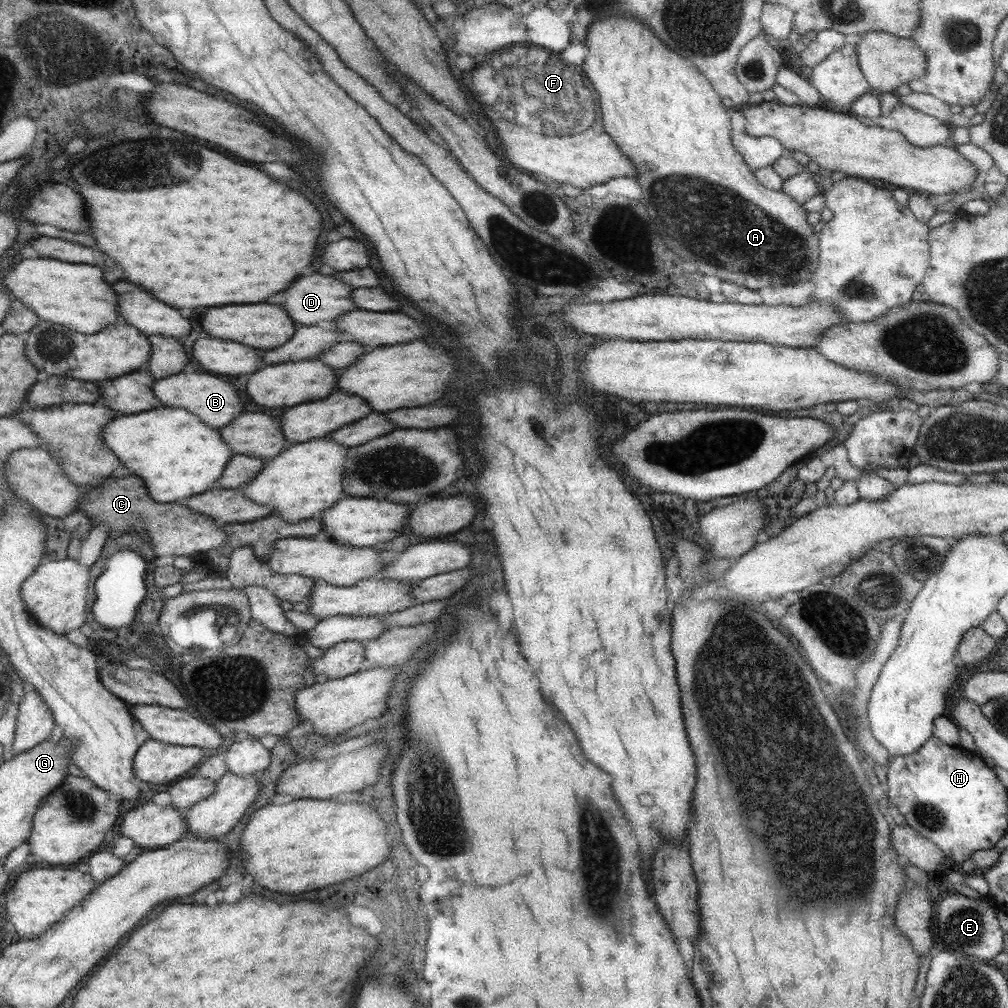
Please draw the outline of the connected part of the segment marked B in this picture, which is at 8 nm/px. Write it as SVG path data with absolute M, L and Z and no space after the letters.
M181 370L177 374L155 379L150 387L160 406L185 408L209 428L225 426L233 417L243 412L243 402L238 398L233 385L219 379L215 374L187 374Z

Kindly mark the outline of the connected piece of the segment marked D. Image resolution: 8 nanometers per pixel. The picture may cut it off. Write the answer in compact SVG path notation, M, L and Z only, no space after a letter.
M301 276L297 278L289 288L285 288L283 294L283 310L291 318L295 326L311 326L315 324L329 324L336 316L346 313L347 311L358 309L350 299L350 290L353 288L345 283L331 278L331 276Z

